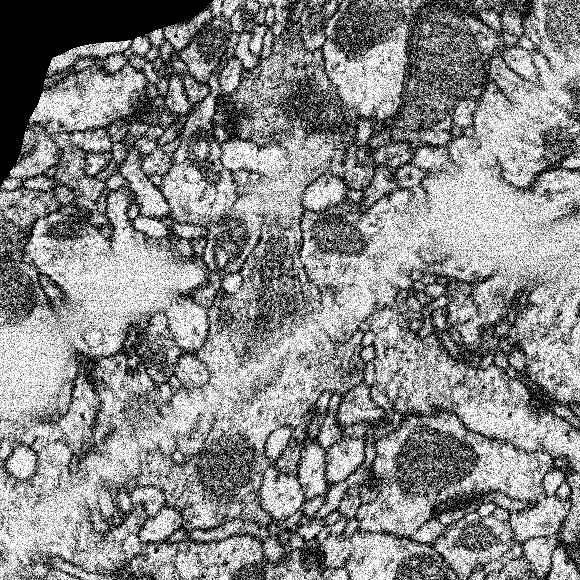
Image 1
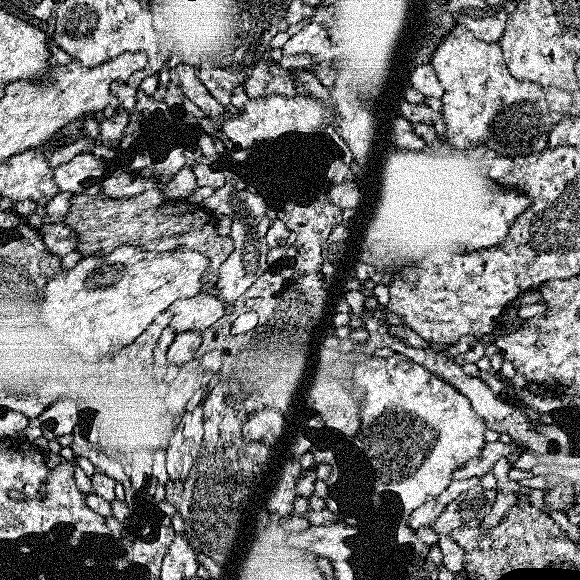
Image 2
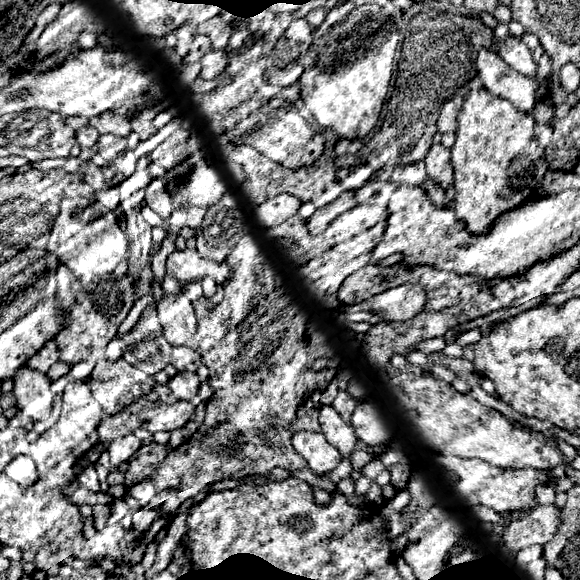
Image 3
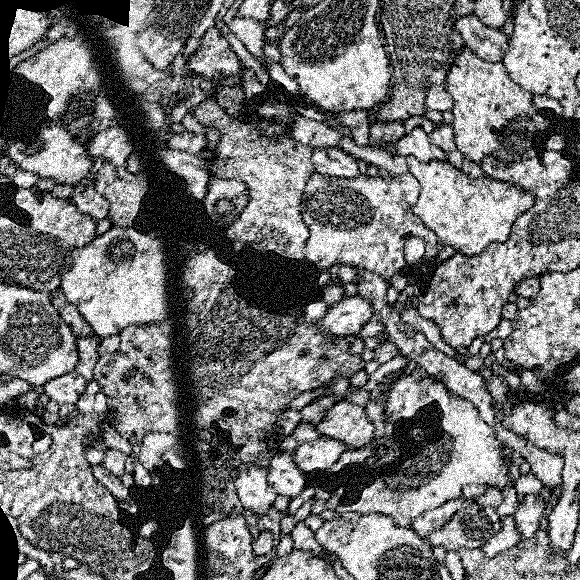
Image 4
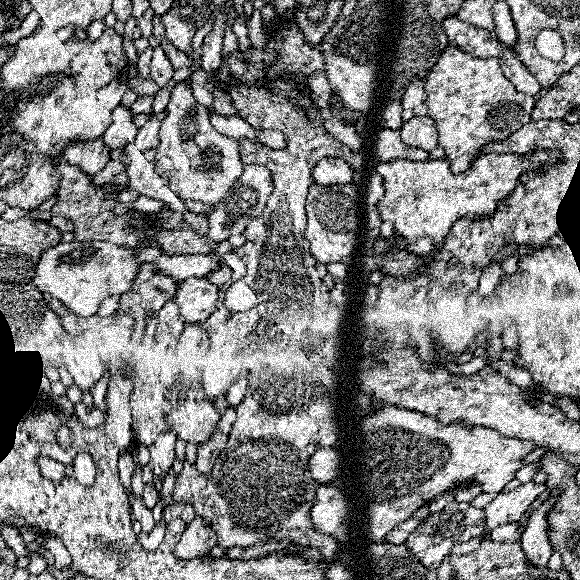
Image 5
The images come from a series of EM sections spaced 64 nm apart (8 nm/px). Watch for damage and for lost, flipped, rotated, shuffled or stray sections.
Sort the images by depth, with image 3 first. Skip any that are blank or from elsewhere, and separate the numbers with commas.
3, 1, 5, 4, 2

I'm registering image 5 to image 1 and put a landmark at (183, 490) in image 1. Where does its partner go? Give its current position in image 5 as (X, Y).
(209, 504)

